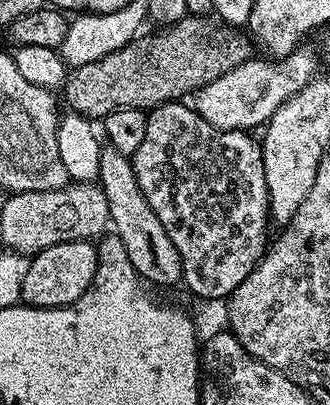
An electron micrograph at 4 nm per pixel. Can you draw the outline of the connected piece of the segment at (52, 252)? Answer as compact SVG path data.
M74 240L49 246L30 257L25 278L21 282L22 303L32 308L64 308L89 290L99 265L99 249L92 241Z

